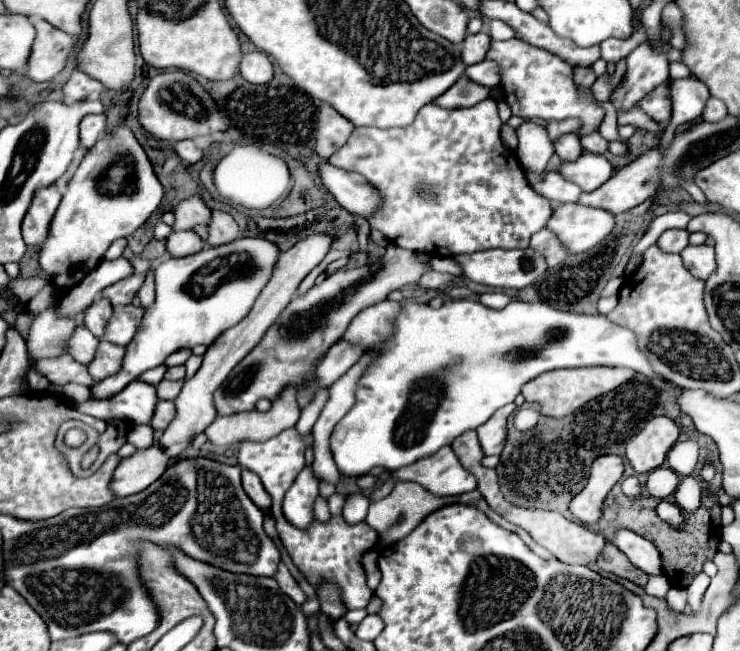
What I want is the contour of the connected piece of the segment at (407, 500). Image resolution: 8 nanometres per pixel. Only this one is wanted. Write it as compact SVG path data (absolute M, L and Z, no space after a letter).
M397 481L395 487L393 487L393 491L391 491L387 497L383 497L383 499L379 499L379 501L371 501L371 505L369 505L369 513L367 513L365 521L367 521L379 535L383 535L383 537L387 539L385 545L391 545L391 543L401 541L403 537L407 537L407 535L409 535L409 533L411 533L411 531L413 531L413 529L415 529L415 527L417 527L429 513L441 509L443 505L451 505L451 503L475 505L475 507L479 507L487 517L491 517L491 521L499 523L501 527L505 527L505 529L517 533L519 537L525 533L521 527L509 523L509 521L503 519L499 513L495 513L495 511L487 505L487 501L483 499L483 495L481 495L477 489L473 489L473 491L469 491L469 493L463 493L461 497L433 497L427 489L423 489L421 485L411 483L411 481Z

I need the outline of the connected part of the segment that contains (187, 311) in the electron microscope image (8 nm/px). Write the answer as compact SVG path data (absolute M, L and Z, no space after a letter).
M239 237L233 243L201 249L199 253L187 255L183 259L171 257L171 259L163 261L161 265L157 265L157 269L155 269L155 295L157 297L155 297L155 303L145 311L145 315L143 315L145 321L141 323L139 333L133 337L133 341L127 347L123 369L117 375L107 377L99 385L95 385L91 389L91 395L95 399L105 399L105 397L119 393L125 385L129 385L133 381L133 377L139 377L147 369L161 365L177 349L183 349L183 347L193 349L195 345L209 347L223 331L237 325L251 311L257 295L261 293L261 289L267 285L267 281L271 277L277 257L279 257L279 247L273 245L271 241L259 239L259 237L255 237L255 239Z

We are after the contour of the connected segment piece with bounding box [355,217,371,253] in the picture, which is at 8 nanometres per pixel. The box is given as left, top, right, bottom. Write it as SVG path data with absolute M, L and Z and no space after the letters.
M355 217L357 219L357 225L359 225L359 249L361 253L367 253L367 243L369 243L369 223L361 217Z

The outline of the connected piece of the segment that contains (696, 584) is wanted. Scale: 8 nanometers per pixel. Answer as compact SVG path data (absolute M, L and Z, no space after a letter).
M699 573L699 575L693 579L693 583L689 585L687 593L689 593L689 607L691 607L691 611L699 613L699 609L701 609L701 597L705 595L705 591L707 591L707 587L709 587L709 581L711 581L711 579L709 579L705 573Z

